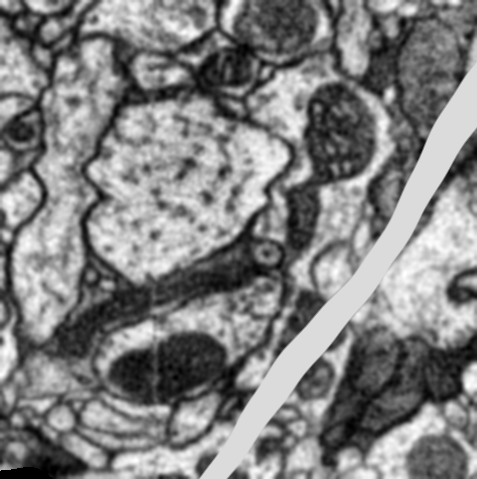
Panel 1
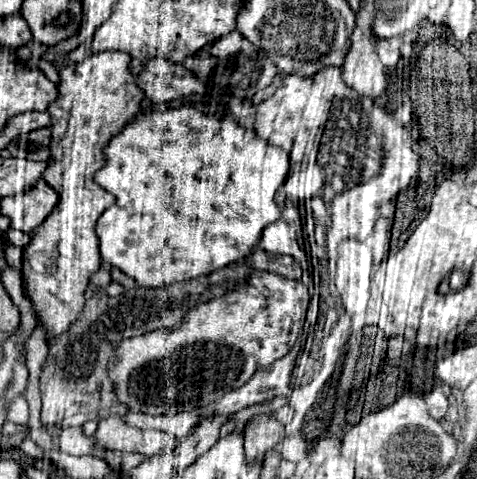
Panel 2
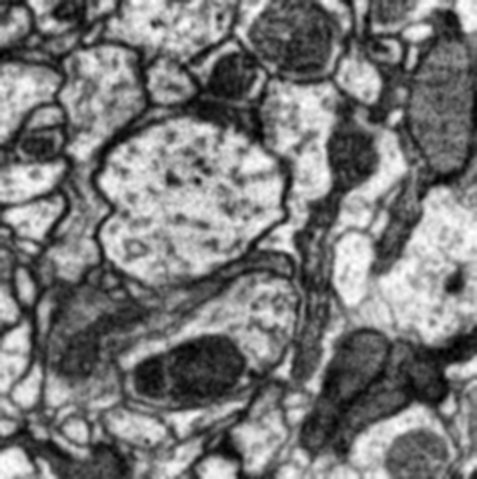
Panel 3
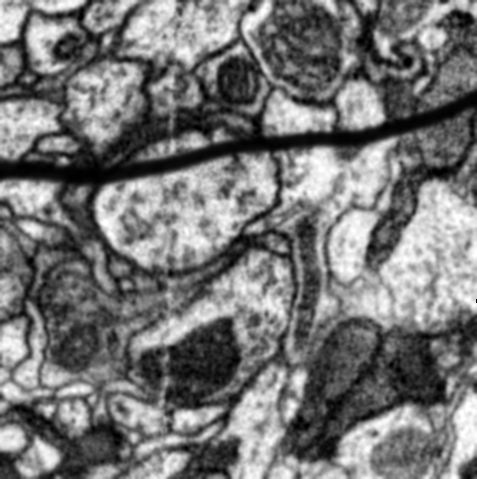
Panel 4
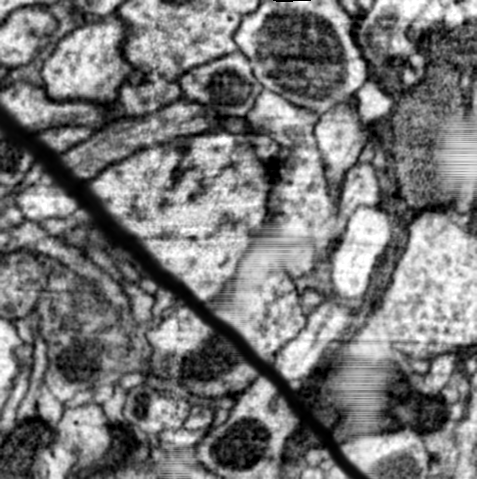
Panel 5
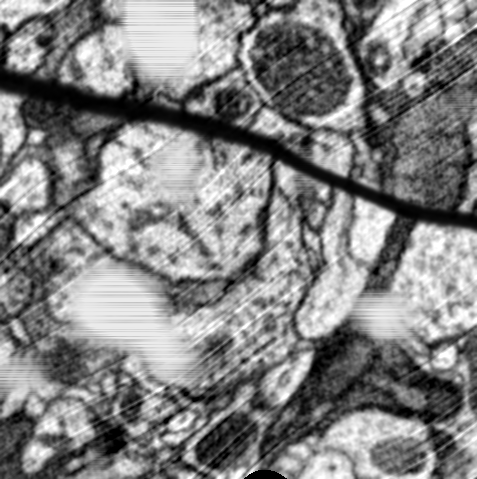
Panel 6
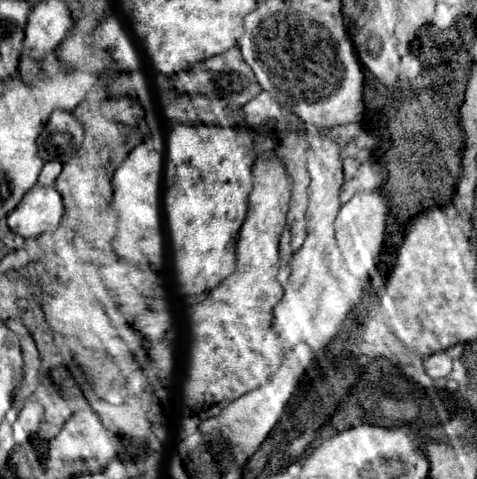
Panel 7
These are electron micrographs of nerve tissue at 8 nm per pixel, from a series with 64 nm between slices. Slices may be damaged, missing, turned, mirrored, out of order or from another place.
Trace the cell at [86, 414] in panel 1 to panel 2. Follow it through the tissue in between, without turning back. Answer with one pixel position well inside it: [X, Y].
[113, 434]

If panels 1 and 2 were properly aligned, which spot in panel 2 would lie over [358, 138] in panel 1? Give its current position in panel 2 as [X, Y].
[371, 149]

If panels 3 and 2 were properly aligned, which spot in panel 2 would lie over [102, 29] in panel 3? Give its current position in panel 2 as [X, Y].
[96, 38]

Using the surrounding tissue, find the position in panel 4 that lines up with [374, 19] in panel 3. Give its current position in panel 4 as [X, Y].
[383, 22]

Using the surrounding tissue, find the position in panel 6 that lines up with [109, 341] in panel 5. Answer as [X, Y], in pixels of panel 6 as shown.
[99, 345]

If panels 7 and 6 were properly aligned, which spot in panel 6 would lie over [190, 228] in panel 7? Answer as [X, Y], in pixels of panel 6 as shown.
[222, 209]

